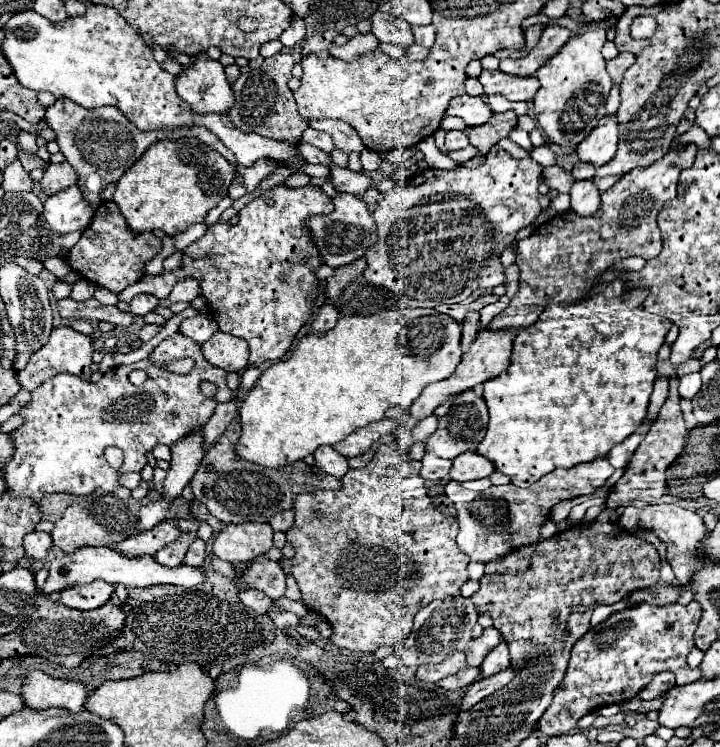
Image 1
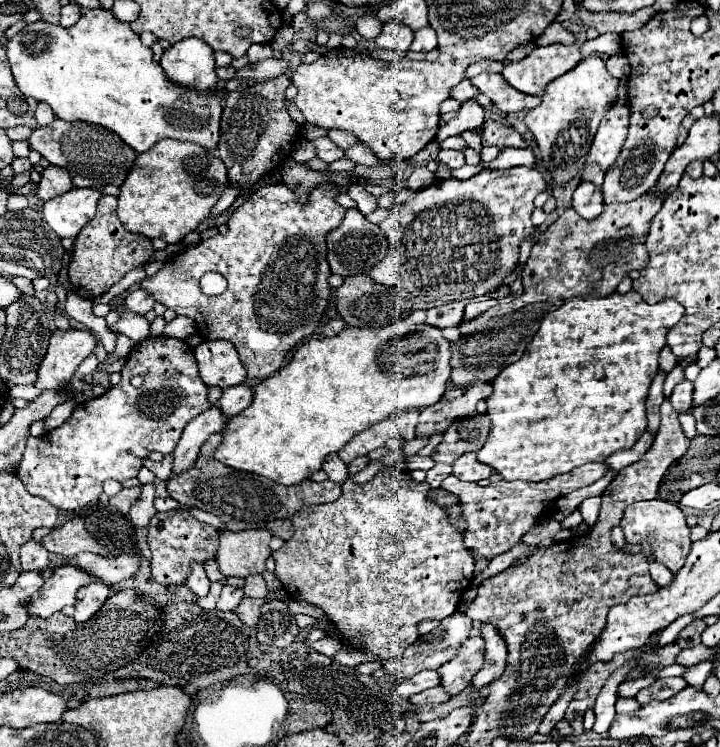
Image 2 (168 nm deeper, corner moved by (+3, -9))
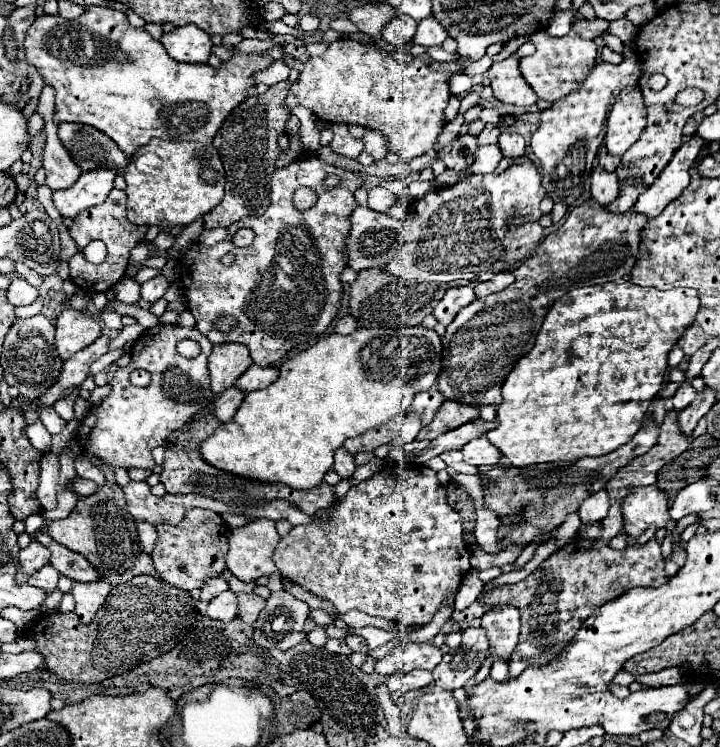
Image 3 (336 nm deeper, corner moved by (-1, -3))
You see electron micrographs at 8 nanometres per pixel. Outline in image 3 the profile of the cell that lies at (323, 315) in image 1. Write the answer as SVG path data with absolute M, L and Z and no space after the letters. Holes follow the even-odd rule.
M351 315L341 317L341 319L337 319L337 323L335 323L335 333L341 333L341 335L349 335L349 333L353 333L355 329L357 329L357 321L355 321L355 317L351 317Z

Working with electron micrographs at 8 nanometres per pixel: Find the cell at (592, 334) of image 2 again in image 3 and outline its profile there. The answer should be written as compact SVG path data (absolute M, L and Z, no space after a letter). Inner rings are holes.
M631 281L625 283L603 283L603 285L593 285L593 287L579 287L579 289L571 289L567 295L563 295L561 299L557 299L553 303L553 307L549 309L541 331L537 335L537 341L533 345L533 349L519 359L519 363L515 365L515 369L509 373L509 377L505 379L503 387L501 387L501 395L503 395L503 403L497 409L497 427L491 429L487 433L487 439L503 453L503 457L513 465L513 467L523 467L523 465L531 465L531 463L543 463L543 461L561 461L561 459L577 459L577 457L597 457L597 455L607 455L611 451L615 451L617 447L629 443L635 433L641 429L641 421L643 415L649 407L649 403L655 399L657 391L663 385L663 377L667 373L667 355L669 351L675 347L675 343L679 341L679 337L683 335L685 329L689 329L689 325L693 325L695 315L699 311L699 297L697 291L691 287L675 287L675 289L655 289L655 287L641 287L635 285Z

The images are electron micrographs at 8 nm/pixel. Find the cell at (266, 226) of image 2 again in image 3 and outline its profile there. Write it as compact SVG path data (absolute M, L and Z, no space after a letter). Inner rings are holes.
M305 155L295 161L291 161L287 167L279 167L273 173L271 179L271 205L261 217L243 217L241 221L233 223L227 229L227 237L213 245L207 247L203 243L193 243L187 253L181 259L181 283L187 299L187 307L193 313L197 321L197 329L213 343L243 343L249 347L251 357L257 365L273 365L281 361L291 349L303 347L303 345L313 345L321 333L327 331L331 321L337 317L339 307L341 307L341 295L343 295L343 285L341 285L341 271L347 267L347 255L345 255L345 239L351 231L351 213L357 207L357 201L353 197L355 189L363 185L363 177L359 173L339 169L333 165L327 165L321 157L317 155ZM327 175L337 175L339 185L329 189L325 187L325 177ZM299 187L311 187L319 195L317 203L307 209L299 211L293 205L293 193ZM241 227L251 227L255 231L255 239L251 247L239 249L231 243L231 237L237 229ZM233 253L235 261L231 267L225 267L221 263L221 257ZM219 315L233 315L239 325L231 333L219 333L213 327L215 317Z

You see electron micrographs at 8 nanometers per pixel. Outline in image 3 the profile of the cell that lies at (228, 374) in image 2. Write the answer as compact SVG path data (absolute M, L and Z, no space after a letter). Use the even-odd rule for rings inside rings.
M239 343L227 345L213 345L209 355L209 375L211 375L211 389L219 395L227 387L231 387L245 369L253 363L249 349Z

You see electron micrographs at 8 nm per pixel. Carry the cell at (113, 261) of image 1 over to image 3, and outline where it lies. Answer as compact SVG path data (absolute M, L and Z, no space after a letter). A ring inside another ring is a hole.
M111 189L109 197L101 205L81 211L73 219L73 225L69 227L69 233L71 233L71 237L73 237L73 241L77 243L77 249L79 249L69 259L69 277L83 291L89 291L89 293L103 291L105 293L111 287L115 287L121 281L121 277L125 275L125 269L129 265L129 251L143 239L143 235L147 231L147 227L137 227L137 225L127 221L127 217L125 217L125 201L127 201L125 191ZM93 239L101 239L107 245L107 257L99 265L93 265L83 257L83 247L87 247Z

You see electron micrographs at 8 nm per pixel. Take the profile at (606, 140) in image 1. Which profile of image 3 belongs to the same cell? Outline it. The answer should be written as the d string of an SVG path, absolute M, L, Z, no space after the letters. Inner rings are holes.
M637 85L619 93L607 121L605 147L611 155L623 155L643 133L647 125L647 109Z

